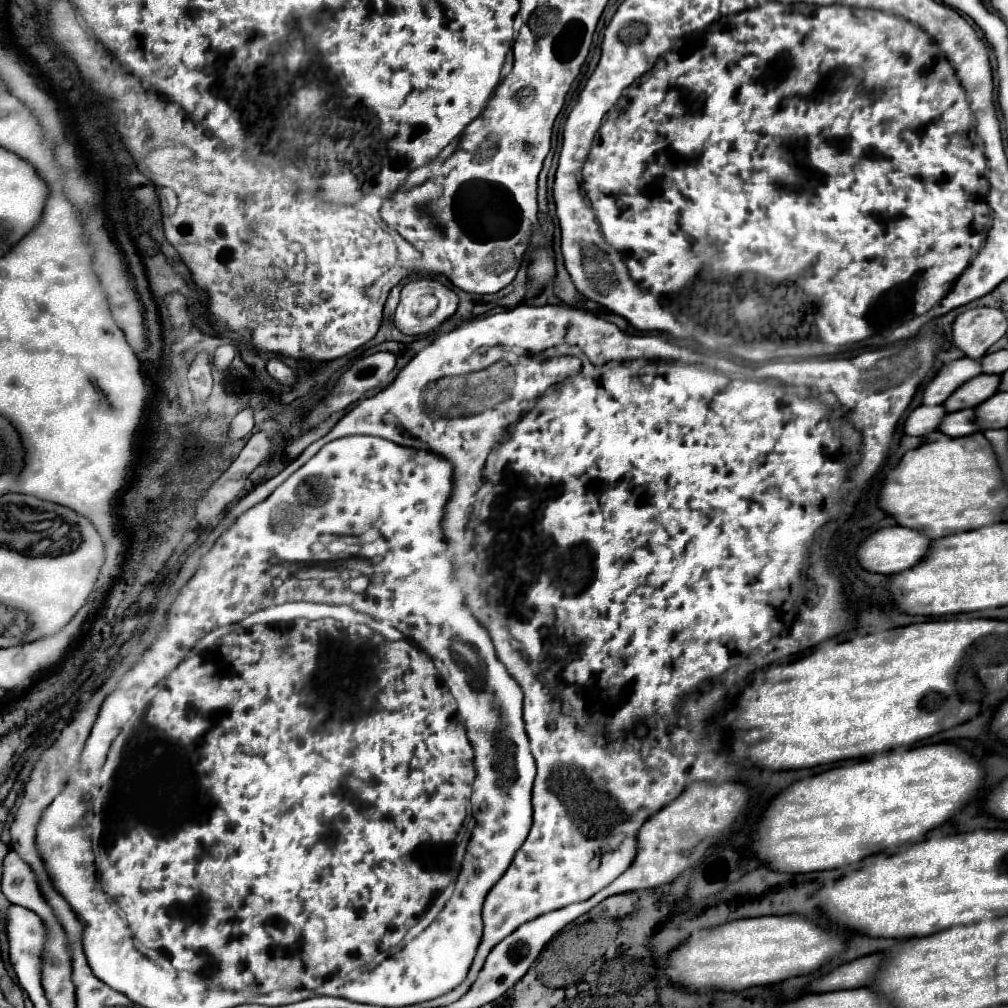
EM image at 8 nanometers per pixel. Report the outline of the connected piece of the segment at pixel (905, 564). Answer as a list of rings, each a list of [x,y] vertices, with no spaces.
[[[884,527],[870,533],[856,549],[858,565],[872,573],[892,575],[916,565],[930,547],[930,539],[906,529]]]

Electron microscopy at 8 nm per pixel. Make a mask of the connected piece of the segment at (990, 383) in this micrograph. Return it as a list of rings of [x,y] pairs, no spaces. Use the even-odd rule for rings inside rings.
[[[976,375],[974,379],[970,379],[970,383],[962,383],[962,387],[958,387],[954,395],[950,395],[944,407],[946,411],[960,411],[966,407],[976,407],[978,403],[984,403],[986,399],[990,399],[996,391],[998,391],[998,375]],[[962,401],[976,401],[976,405],[974,403],[968,405]]]

